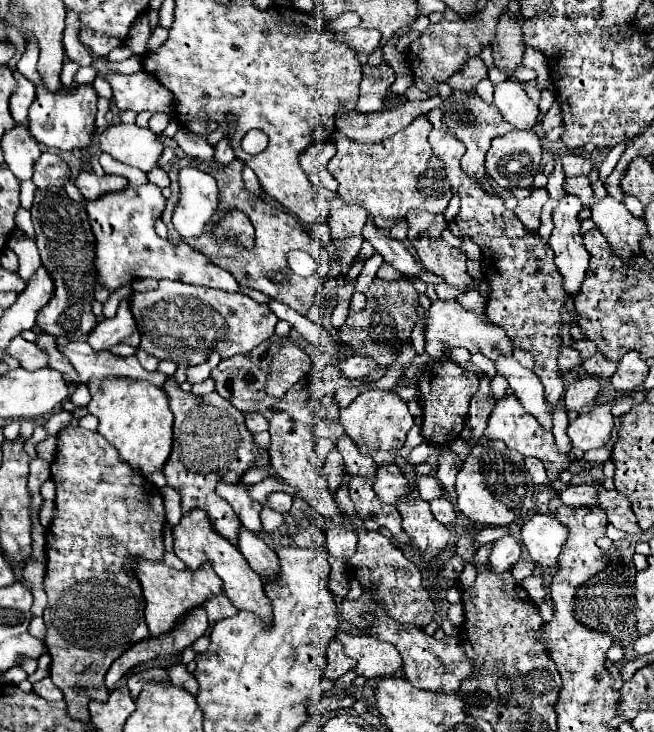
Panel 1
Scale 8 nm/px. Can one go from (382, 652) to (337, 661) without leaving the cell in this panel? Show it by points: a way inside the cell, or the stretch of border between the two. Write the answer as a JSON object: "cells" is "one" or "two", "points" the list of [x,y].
{"cells":"two","points":[[335,640],[340,641],[340,643],[344,645],[344,653],[348,654],[348,657],[352,657],[353,660],[356,660],[357,665],[354,670]]}

